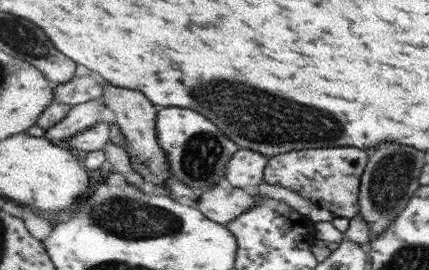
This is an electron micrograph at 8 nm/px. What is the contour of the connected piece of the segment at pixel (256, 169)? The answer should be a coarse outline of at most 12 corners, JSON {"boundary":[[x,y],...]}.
{"boundary":[[250,149],[228,161],[226,178],[252,190],[264,181],[268,158]]}

